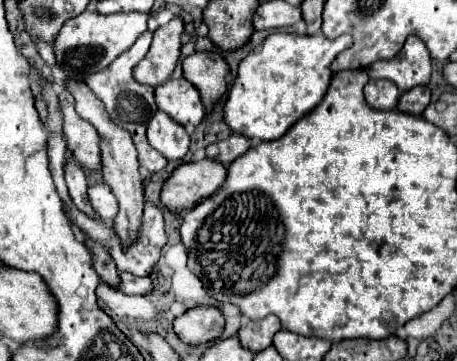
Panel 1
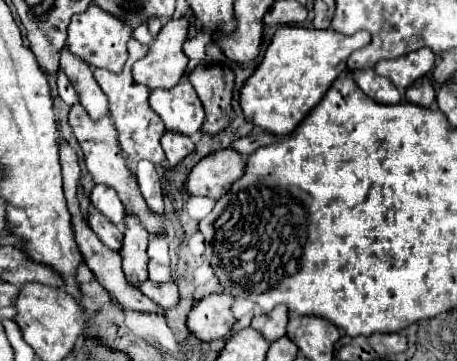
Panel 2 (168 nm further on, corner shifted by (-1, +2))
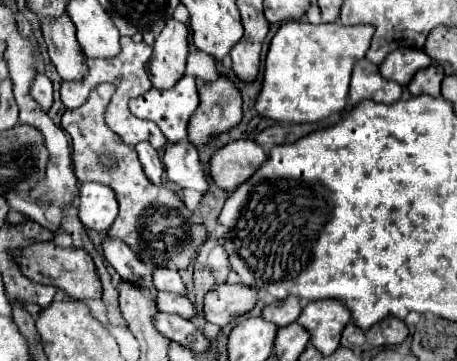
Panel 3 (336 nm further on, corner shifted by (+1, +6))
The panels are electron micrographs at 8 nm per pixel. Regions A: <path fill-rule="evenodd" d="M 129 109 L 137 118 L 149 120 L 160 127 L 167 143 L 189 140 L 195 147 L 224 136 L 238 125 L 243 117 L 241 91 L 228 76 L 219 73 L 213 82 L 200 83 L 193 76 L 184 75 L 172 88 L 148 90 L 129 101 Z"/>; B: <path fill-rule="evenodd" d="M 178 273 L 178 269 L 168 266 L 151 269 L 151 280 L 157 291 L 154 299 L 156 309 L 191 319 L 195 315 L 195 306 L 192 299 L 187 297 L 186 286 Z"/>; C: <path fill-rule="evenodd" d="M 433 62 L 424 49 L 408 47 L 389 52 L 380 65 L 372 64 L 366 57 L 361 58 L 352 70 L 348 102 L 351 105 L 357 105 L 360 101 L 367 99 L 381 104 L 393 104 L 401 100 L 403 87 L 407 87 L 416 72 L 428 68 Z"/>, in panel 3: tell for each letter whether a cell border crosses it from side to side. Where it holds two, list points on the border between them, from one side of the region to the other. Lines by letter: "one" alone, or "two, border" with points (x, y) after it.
A: two, border (198, 83), (198, 105), (187, 123), (187, 138)
B: two, border (157, 291), (164, 290), (186, 295)
C: two, border (379, 65), (378, 71), (382, 76), (396, 81), (402, 87)

